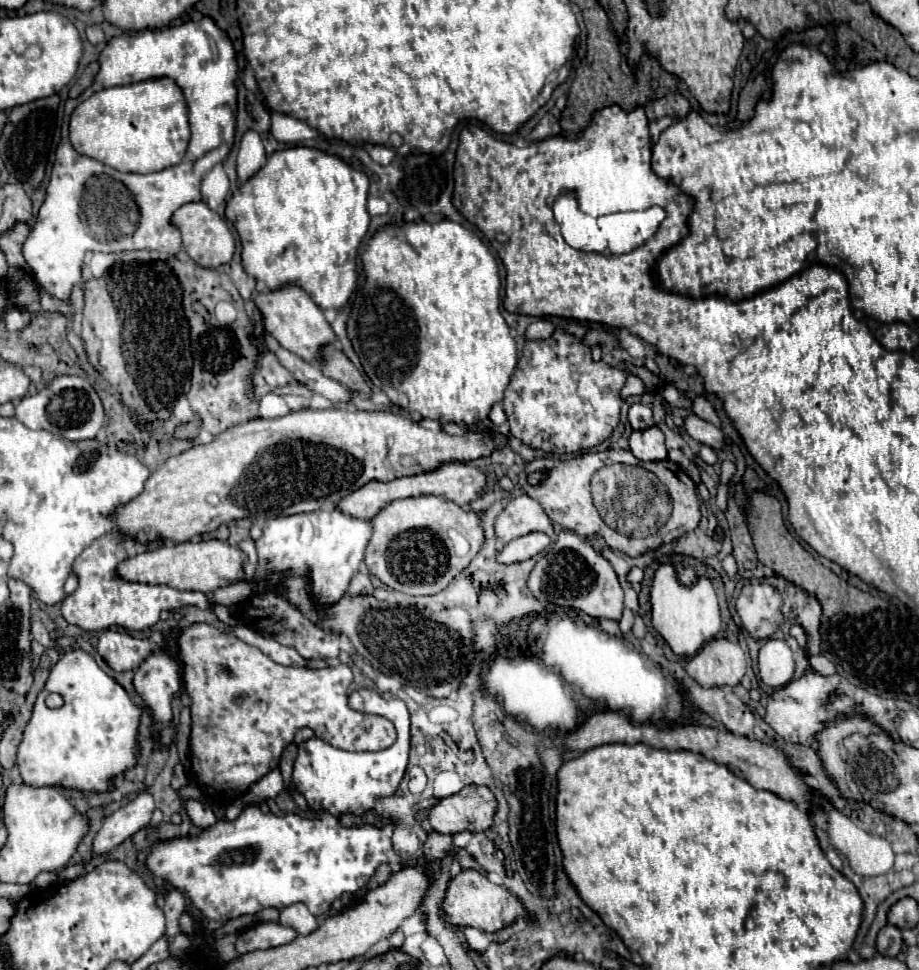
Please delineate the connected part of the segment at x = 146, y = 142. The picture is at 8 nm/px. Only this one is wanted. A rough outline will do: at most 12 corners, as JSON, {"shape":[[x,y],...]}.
{"shape":[[170,77],[102,89],[72,147],[124,173],[178,165],[188,105]]}

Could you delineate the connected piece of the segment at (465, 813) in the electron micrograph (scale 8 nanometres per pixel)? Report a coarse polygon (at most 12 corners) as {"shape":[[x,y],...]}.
{"shape":[[468,785],[426,813],[444,835],[486,831],[496,813],[488,787]]}

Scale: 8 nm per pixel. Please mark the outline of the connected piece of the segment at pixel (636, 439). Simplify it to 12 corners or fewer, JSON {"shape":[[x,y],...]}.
{"shape":[[658,425],[634,431],[630,451],[640,461],[664,461],[664,433]]}

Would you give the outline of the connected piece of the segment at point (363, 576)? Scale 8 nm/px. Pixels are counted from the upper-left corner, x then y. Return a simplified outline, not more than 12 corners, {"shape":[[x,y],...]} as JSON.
{"shape":[[366,571],[352,579],[348,597],[372,595],[374,587]]}

